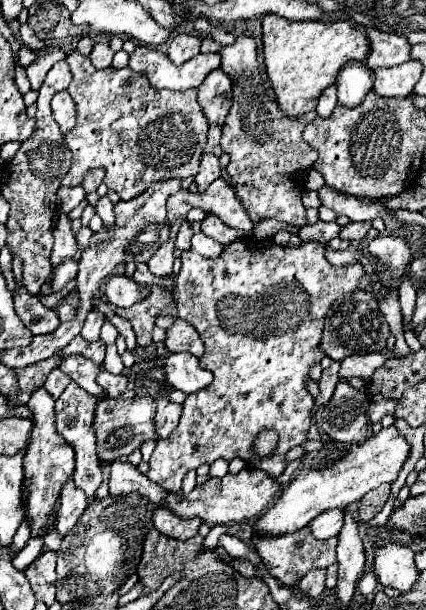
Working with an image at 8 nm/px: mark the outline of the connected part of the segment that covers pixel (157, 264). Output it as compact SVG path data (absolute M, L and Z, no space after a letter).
M179 219L177 223L171 225L171 229L169 229L169 241L163 243L163 245L157 249L157 253L147 261L147 267L149 267L149 271L151 271L153 275L157 275L157 277L169 277L169 275L173 273L175 237L177 237L177 231L179 231L179 227L181 227L183 221L185 221L185 219Z

